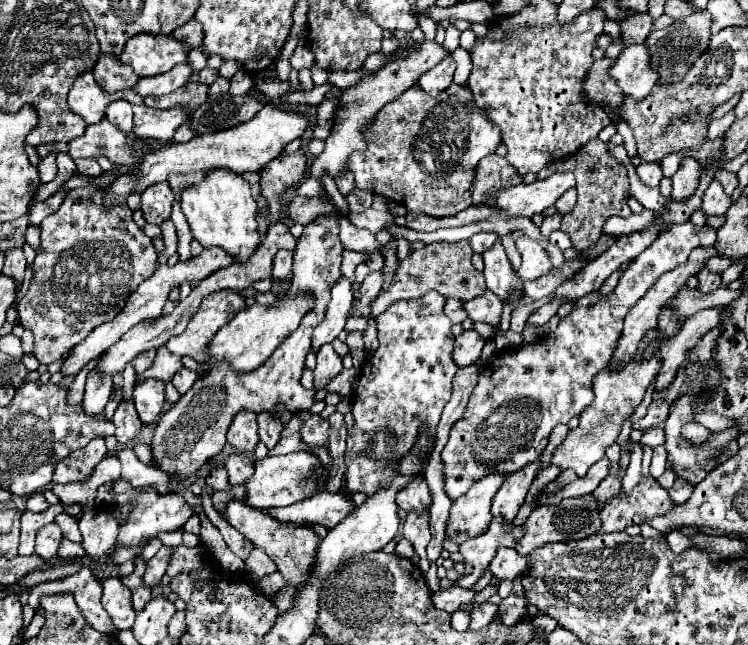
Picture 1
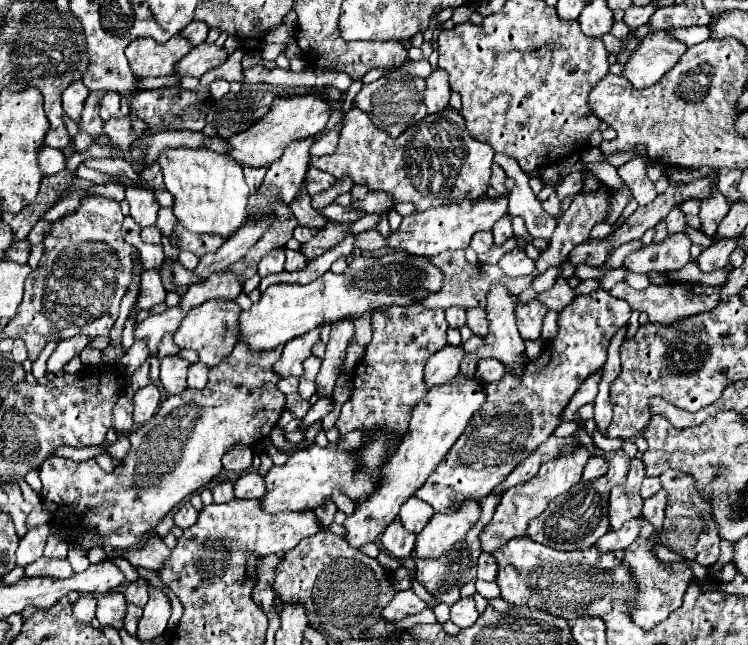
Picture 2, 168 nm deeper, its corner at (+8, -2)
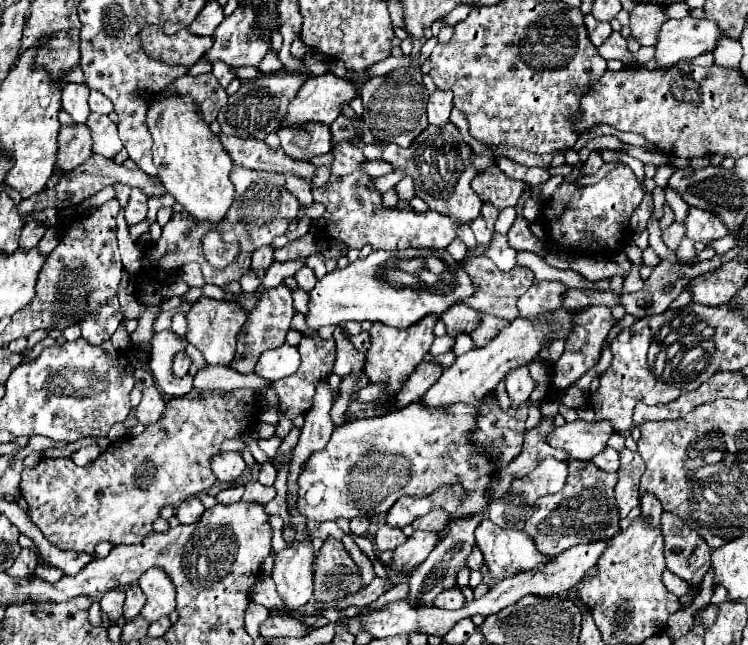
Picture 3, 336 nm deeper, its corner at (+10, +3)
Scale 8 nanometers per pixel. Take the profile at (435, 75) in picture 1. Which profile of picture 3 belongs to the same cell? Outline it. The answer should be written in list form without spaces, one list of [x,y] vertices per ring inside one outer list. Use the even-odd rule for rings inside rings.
[[[437,89],[427,103],[427,117],[429,123],[435,127],[445,127],[449,123],[449,113],[453,109],[453,93]]]

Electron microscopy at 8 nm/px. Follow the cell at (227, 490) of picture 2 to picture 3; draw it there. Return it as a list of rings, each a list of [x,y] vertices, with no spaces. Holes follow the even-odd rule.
[[[237,485],[237,487],[223,489],[223,491],[217,495],[217,501],[219,501],[219,503],[225,503],[225,505],[233,505],[233,503],[239,503],[239,501],[241,501],[241,495],[243,495],[243,487]]]

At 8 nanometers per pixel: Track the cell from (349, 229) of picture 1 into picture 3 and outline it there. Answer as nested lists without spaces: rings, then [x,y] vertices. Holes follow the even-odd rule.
[[[287,175],[287,189],[301,201],[303,207],[309,207],[313,203],[313,197],[311,197],[311,181],[299,179],[295,175]]]

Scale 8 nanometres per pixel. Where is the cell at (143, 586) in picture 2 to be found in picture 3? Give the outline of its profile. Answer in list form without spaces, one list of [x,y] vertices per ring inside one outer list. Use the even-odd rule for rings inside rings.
[[[139,585],[127,587],[125,593],[127,593],[127,599],[125,599],[125,607],[123,607],[123,617],[129,621],[129,619],[135,619],[139,615],[141,607],[145,605],[145,595],[139,589]]]

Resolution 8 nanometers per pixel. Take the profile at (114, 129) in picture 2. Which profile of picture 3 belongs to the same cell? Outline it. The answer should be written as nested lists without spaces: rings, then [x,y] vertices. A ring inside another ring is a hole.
[[[91,113],[85,125],[89,125],[89,131],[93,135],[93,153],[113,159],[123,149],[121,139],[117,135],[117,125],[109,117]]]

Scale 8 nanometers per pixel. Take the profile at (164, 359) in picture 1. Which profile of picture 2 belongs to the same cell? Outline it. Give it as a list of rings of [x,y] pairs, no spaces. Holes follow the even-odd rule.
[[[167,334],[167,336],[163,338],[163,342],[159,344],[157,360],[163,360],[165,356],[175,356],[177,352],[179,352],[179,348],[175,348],[175,344],[173,344],[173,336],[171,336],[171,334]]]

